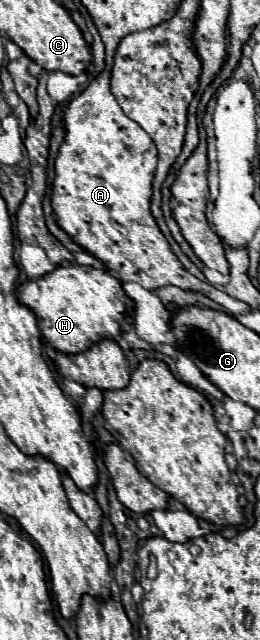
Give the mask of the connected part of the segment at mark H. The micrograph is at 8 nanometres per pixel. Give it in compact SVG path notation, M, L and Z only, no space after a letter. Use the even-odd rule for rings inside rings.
M77 263L55 267L51 273L39 279L31 279L19 285L17 299L35 313L43 337L57 351L69 355L81 353L103 339L115 339L121 333L121 321L127 313L127 301L131 301L131 297L123 291L121 281L109 271L83 267Z

